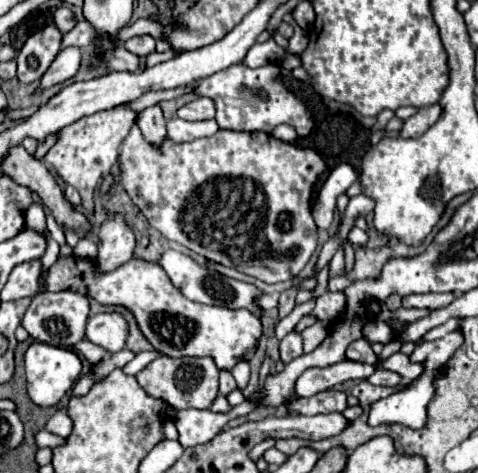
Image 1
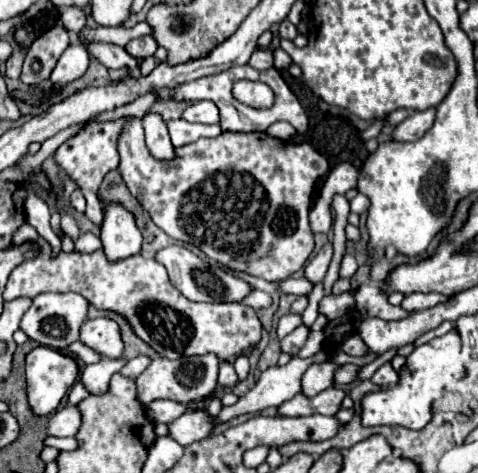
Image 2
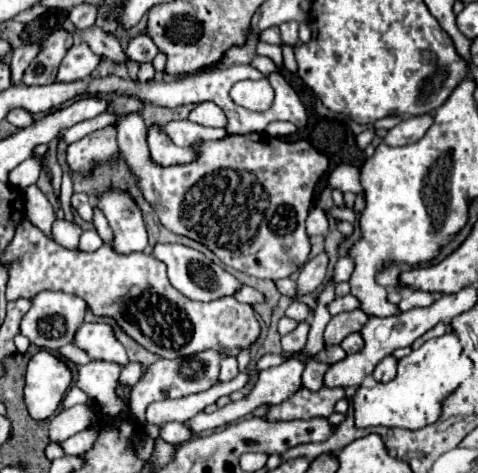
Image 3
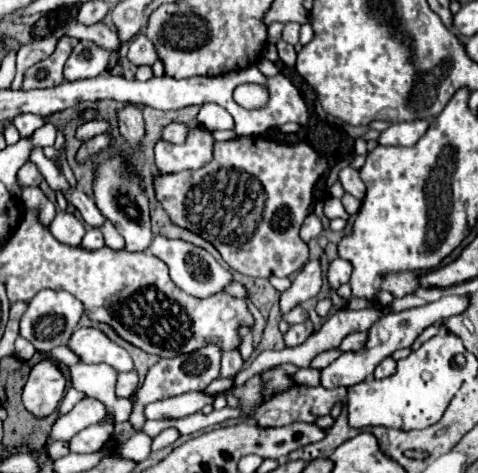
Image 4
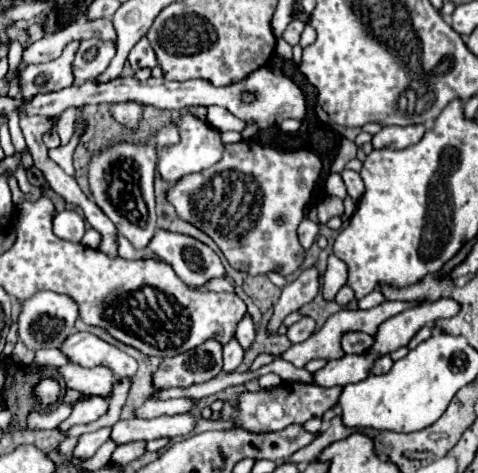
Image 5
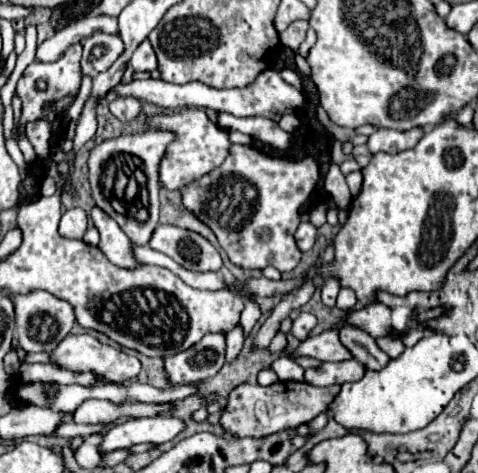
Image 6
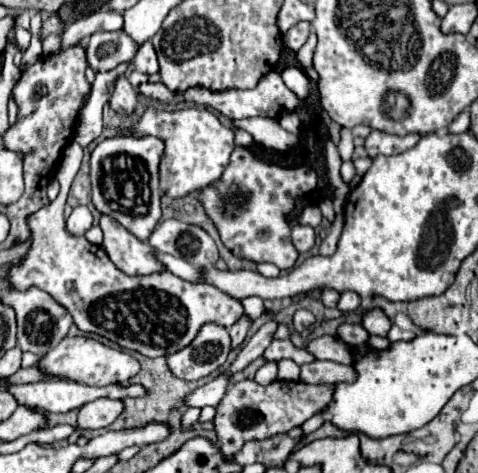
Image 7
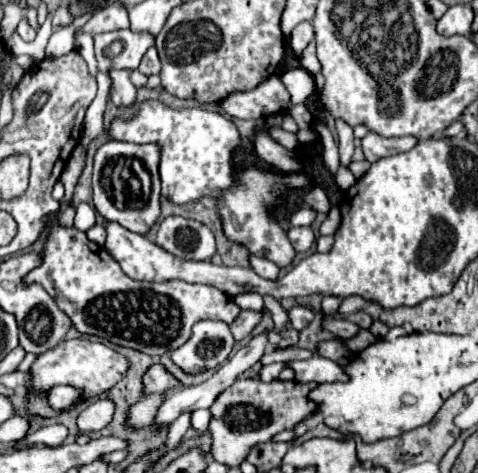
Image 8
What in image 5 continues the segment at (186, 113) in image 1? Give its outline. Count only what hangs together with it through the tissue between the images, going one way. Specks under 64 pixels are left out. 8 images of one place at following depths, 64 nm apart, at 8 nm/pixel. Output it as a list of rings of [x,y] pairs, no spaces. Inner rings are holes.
[[[220,106],[208,108],[208,118],[206,120],[210,122],[212,128],[216,128],[220,132],[226,132],[226,130],[238,130],[238,132],[242,132],[244,126],[246,126],[240,118],[232,116],[226,108],[220,108]]]

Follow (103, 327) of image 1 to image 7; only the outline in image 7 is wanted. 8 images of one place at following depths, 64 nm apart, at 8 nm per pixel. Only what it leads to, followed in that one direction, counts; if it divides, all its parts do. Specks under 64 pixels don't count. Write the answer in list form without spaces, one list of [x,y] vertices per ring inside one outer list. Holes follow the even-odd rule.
[[[78,336],[78,338],[64,338],[56,348],[48,350],[40,358],[38,368],[46,376],[52,376],[58,380],[72,380],[86,386],[108,386],[108,384],[122,384],[132,376],[136,376],[136,372],[140,370],[140,364],[126,352],[108,348],[98,340]]]

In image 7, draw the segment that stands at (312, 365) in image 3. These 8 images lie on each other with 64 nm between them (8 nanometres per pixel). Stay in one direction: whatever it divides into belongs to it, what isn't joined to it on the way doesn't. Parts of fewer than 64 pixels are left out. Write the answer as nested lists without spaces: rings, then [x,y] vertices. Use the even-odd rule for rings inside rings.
[[[280,360],[278,362],[278,378],[280,380],[298,380],[300,366],[292,360]]]

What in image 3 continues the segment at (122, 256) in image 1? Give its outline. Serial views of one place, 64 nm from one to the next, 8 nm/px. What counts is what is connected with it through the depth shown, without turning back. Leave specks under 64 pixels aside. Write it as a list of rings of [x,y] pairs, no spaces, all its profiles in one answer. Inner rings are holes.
[[[110,188],[98,196],[96,204],[108,218],[112,230],[116,232],[116,244],[112,248],[120,254],[142,252],[148,248],[148,232],[144,224],[144,214],[136,200],[120,188]]]

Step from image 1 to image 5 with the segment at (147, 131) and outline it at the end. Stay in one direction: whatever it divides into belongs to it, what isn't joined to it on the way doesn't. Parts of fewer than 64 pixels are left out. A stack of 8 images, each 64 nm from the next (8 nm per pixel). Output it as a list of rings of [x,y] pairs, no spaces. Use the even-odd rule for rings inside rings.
[[[187,114],[180,118],[177,125],[180,130],[180,142],[174,146],[162,148],[160,160],[158,160],[158,172],[162,180],[166,180],[168,184],[176,184],[180,178],[188,174],[196,174],[196,172],[202,172],[214,166],[222,158],[222,152],[224,152],[224,142],[220,138],[220,132],[212,128],[206,120],[200,120],[192,114]]]

